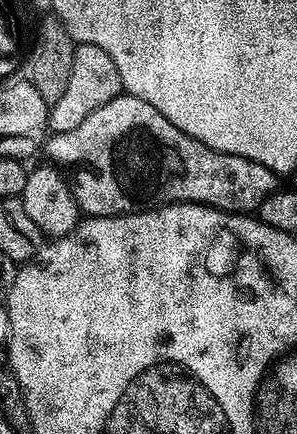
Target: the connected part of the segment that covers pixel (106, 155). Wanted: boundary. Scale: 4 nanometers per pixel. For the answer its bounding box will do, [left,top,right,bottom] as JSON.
[46,93,278,217]

